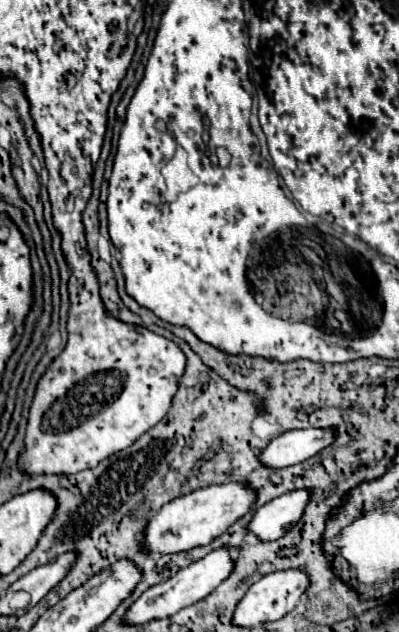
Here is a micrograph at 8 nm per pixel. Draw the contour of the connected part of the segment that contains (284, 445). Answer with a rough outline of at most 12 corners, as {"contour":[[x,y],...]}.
{"contour":[[292,429],[260,455],[274,469],[310,459],[336,429]]}

